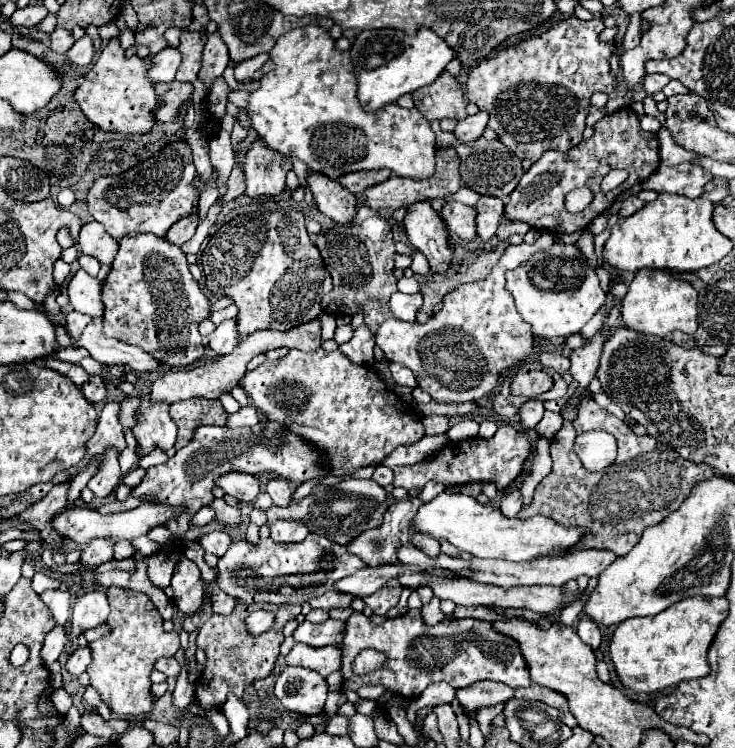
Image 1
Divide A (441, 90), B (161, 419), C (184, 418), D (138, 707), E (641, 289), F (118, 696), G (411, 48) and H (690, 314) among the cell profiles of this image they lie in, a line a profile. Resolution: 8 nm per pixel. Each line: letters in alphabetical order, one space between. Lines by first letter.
A
B
C
D F
E H
G

